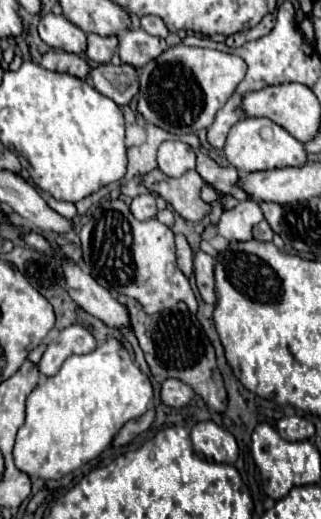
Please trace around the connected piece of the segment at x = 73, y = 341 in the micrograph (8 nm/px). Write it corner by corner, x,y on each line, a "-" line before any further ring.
71,325
59,333
57,339
53,339
47,345
47,351
43,353
39,361
39,371
47,377
55,375
61,367
61,363
69,355
79,355
79,353
91,353
97,347
95,337
91,335
89,329
83,325

